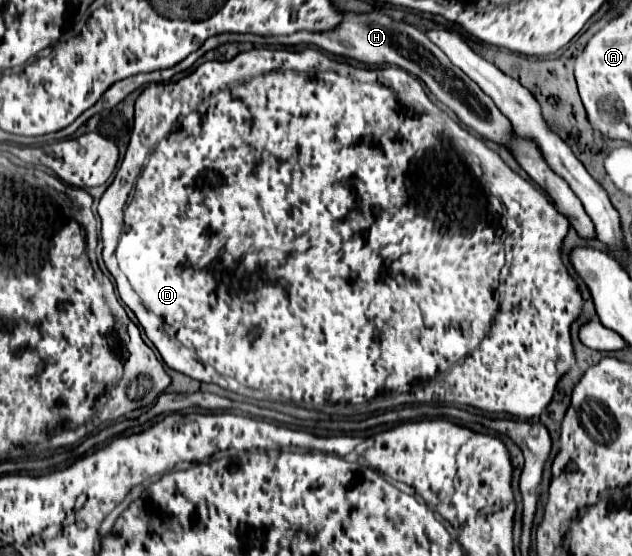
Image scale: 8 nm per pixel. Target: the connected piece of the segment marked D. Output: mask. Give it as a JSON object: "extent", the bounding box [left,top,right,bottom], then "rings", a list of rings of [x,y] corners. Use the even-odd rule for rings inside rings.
{"extent":[99,47,583,421],"rings":[[[262,47],[239,53],[231,61],[207,61],[207,63],[199,65],[193,73],[189,73],[187,77],[183,77],[183,79],[179,79],[175,83],[151,83],[151,85],[147,85],[143,89],[143,93],[135,101],[135,125],[133,125],[129,147],[127,147],[127,155],[125,155],[119,171],[115,173],[113,183],[107,187],[107,191],[103,193],[103,197],[99,201],[99,217],[101,217],[103,261],[105,261],[107,269],[109,269],[109,273],[115,277],[121,301],[135,313],[135,317],[137,317],[139,325],[143,327],[145,335],[153,341],[153,345],[161,353],[161,359],[171,369],[177,369],[177,371],[181,371],[181,373],[185,373],[185,375],[189,375],[189,377],[197,381],[215,383],[215,385],[219,385],[223,389],[237,391],[237,393],[247,397],[271,402],[287,401],[291,404],[301,405],[301,407],[315,409],[315,411],[323,411],[323,413],[329,413],[329,415],[373,413],[373,411],[379,411],[379,409],[395,409],[395,407],[407,405],[407,403],[409,405],[413,405],[413,403],[451,403],[451,405],[475,407],[475,409],[481,409],[481,411],[487,411],[487,413],[509,413],[513,417],[519,417],[519,419],[527,421],[527,419],[533,419],[533,417],[537,417],[537,415],[541,415],[545,411],[545,407],[553,399],[553,393],[555,393],[555,387],[557,387],[559,379],[575,365],[575,353],[573,353],[569,329],[571,329],[571,323],[583,311],[583,297],[581,297],[577,281],[569,275],[569,271],[567,271],[567,267],[563,265],[563,259],[561,259],[561,247],[563,247],[563,239],[565,239],[567,229],[569,229],[569,221],[555,209],[555,205],[551,201],[547,201],[547,197],[541,191],[537,191],[529,181],[525,181],[515,171],[511,171],[503,163],[503,159],[487,146],[484,139],[471,135],[465,127],[460,125],[456,118],[434,105],[427,97],[423,85],[413,75],[409,75],[407,71],[403,71],[399,67],[363,69],[347,65],[347,63],[337,63],[337,61],[329,59],[327,55],[323,55],[317,49],[287,51],[285,48]],[[487,181],[491,181],[490,193],[501,199],[503,205],[505,205],[505,216],[507,216],[505,235],[507,235],[507,241],[517,241],[504,242],[505,247],[503,247],[503,237],[501,237],[499,213],[493,213],[493,197],[491,197],[491,207],[489,207],[489,191],[483,189],[485,187],[483,183],[487,183]],[[407,187],[411,187],[415,193],[409,193]],[[433,205],[437,205],[437,221],[433,221]],[[113,249],[117,249],[119,265],[117,265],[117,261],[113,261]]]}

